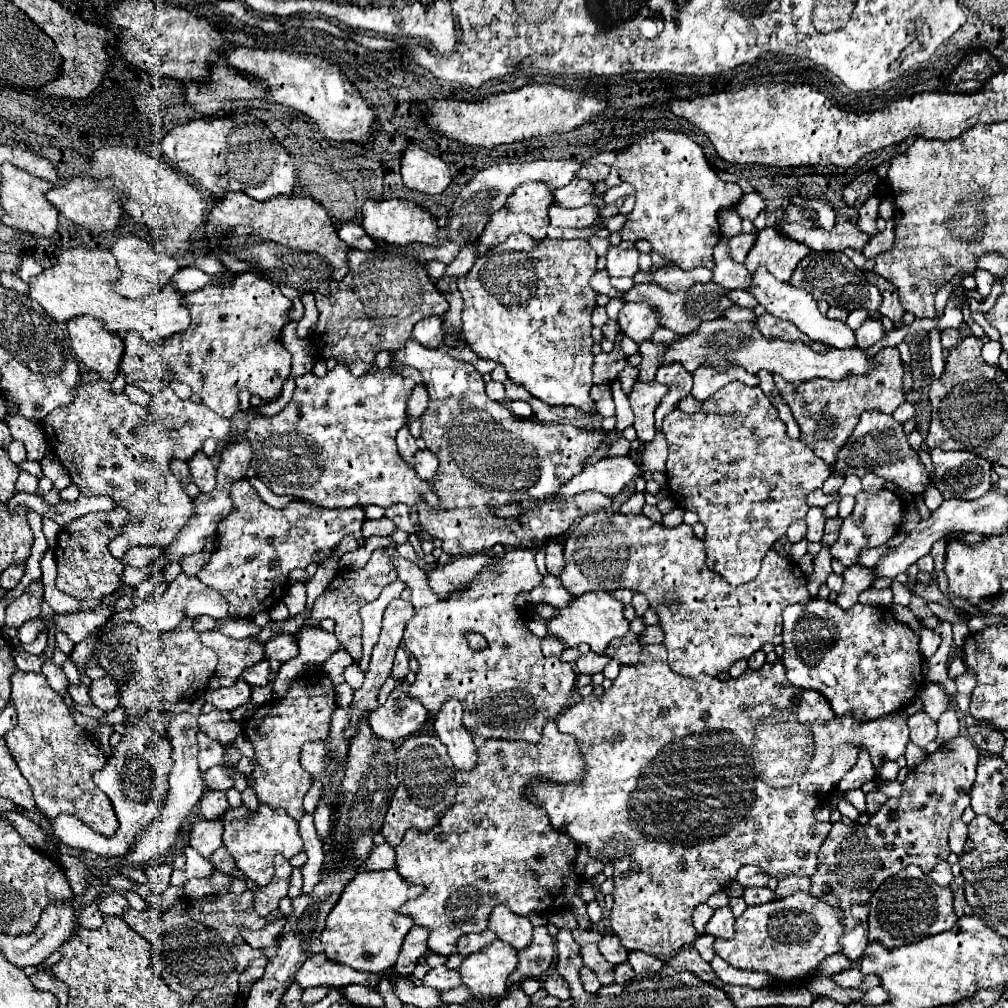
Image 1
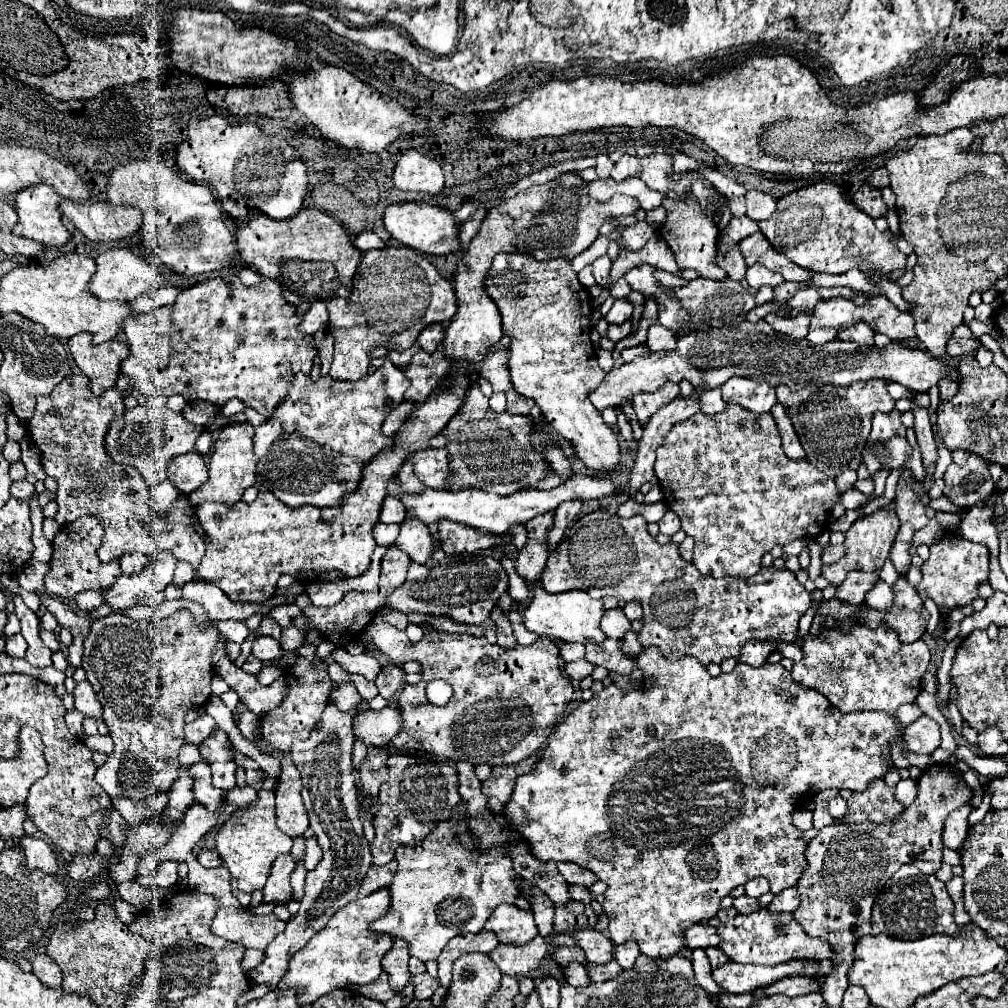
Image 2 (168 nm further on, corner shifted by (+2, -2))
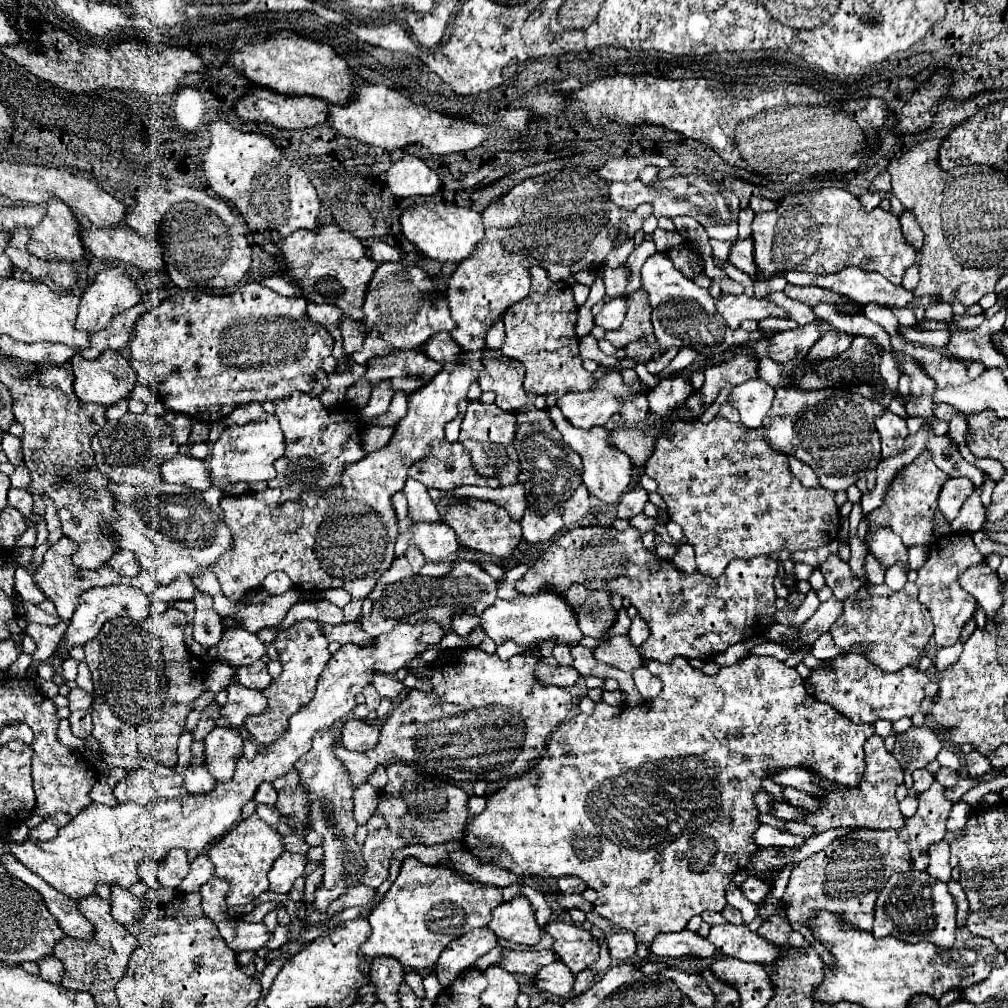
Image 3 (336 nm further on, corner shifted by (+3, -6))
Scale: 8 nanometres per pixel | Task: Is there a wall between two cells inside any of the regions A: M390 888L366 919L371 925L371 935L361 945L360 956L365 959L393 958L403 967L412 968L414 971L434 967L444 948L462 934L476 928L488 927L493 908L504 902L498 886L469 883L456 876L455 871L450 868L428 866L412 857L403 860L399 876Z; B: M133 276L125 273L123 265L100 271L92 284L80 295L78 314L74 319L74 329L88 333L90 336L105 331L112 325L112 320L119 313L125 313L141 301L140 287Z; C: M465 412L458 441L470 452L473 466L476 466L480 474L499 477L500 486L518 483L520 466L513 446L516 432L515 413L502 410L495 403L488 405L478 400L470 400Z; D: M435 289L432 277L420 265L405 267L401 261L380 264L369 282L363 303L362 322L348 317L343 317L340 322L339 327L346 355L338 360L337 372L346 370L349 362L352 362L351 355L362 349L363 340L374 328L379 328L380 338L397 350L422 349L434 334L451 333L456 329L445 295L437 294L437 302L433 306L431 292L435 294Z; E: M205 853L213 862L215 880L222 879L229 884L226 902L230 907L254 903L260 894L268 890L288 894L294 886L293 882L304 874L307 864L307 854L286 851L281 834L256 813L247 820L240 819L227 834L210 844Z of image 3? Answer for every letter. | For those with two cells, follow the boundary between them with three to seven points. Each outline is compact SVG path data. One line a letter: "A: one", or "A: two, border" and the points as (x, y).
A: one
B: one
C: one
D: one
E: two, border (285, 851), (274, 860), (267, 873), (269, 889)

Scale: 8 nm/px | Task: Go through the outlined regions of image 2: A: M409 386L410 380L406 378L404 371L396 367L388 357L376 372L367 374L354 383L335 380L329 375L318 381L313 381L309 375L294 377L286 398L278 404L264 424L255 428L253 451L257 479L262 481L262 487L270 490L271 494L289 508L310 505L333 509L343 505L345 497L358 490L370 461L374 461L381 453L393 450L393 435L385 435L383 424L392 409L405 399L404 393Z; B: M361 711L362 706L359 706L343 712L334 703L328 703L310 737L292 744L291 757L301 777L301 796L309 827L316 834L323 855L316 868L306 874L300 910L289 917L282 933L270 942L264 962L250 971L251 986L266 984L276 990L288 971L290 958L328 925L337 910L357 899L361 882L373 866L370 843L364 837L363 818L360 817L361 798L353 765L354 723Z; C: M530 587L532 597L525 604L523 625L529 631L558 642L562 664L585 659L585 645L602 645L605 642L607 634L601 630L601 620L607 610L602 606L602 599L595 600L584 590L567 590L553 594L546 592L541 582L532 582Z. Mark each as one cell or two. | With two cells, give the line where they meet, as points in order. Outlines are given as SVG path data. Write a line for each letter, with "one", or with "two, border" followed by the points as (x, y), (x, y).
A: one
B: one
C: two, border (558, 642), (578, 641), (585, 644)

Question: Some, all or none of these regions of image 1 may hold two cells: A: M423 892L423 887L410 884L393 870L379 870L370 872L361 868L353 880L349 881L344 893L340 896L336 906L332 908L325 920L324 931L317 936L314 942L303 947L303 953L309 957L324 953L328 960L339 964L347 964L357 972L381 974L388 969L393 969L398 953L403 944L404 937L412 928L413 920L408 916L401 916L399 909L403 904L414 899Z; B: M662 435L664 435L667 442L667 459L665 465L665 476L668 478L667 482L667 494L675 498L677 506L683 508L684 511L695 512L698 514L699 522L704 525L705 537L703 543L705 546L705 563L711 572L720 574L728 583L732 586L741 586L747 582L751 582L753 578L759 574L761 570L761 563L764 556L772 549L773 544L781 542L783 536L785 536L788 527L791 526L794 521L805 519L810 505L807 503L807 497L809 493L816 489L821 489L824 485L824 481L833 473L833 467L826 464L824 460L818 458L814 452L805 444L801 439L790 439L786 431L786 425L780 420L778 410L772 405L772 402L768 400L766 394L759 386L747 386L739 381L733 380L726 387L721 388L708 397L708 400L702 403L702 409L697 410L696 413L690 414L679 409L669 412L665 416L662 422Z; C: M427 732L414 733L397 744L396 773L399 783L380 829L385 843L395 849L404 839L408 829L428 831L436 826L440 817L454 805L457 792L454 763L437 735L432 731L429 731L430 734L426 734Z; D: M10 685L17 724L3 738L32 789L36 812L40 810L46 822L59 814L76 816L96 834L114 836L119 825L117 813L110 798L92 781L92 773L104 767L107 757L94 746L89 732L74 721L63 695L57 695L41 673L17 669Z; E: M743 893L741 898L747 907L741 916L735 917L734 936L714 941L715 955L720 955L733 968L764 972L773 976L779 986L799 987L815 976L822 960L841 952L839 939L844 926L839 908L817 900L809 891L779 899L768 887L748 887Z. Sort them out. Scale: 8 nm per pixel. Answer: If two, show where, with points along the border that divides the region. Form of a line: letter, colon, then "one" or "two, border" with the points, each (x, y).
A: one
B: one
C: one
D: one
E: two, border (775, 899), (761, 903), (747, 907)

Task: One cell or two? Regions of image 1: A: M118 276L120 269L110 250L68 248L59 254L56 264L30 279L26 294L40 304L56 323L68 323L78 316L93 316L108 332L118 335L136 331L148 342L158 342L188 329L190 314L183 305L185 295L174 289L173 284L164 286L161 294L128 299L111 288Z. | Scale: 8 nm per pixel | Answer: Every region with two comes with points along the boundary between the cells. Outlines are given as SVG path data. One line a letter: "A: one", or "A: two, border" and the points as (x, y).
A: one

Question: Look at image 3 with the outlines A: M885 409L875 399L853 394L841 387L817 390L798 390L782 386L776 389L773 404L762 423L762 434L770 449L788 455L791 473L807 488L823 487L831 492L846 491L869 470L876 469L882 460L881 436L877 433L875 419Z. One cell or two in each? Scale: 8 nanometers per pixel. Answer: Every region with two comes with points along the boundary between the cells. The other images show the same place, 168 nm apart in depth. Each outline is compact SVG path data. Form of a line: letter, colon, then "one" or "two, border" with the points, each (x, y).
A: two, border (789, 458), (793, 457), (805, 463), (815, 473), (821, 486)

